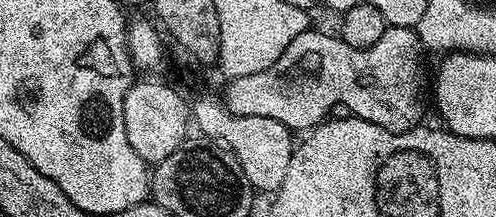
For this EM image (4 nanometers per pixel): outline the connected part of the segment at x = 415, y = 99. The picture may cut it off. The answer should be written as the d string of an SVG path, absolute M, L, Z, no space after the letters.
M390 26L373 47L357 49L338 35L330 37L308 27L267 70L230 82L227 109L232 118L277 119L286 129L310 131L336 112L335 105L344 105L350 116L373 123L389 135L404 133L422 122L423 56L425 50L414 28Z

